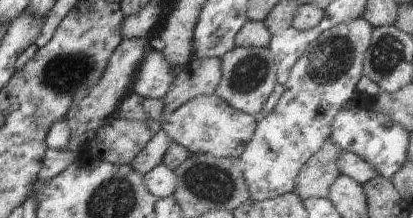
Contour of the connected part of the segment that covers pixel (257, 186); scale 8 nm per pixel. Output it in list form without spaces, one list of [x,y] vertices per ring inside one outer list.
[[[363,17],[342,22],[322,32],[296,60],[288,80],[283,84],[284,92],[280,100],[274,106],[273,112],[257,121],[257,130],[240,156],[243,175],[253,201],[263,201],[294,192],[298,173],[330,138],[334,117],[356,94],[358,81],[363,76],[363,54],[370,46],[373,28]]]

